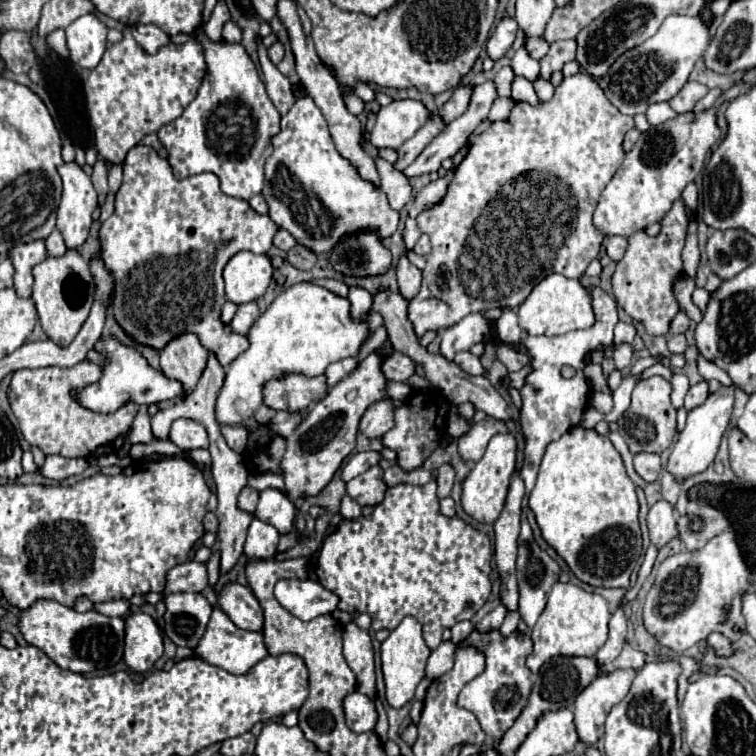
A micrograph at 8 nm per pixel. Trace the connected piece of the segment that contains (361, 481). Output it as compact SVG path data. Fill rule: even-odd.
M374 465L368 471L364 471L362 475L354 477L352 481L346 483L346 491L348 495L358 503L358 505L378 505L384 497L386 485L382 481L382 467Z

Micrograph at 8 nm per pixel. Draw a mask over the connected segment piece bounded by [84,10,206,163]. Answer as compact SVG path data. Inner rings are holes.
M97 10L93 14L108 28L120 29L124 33L120 43L108 45L104 57L96 69L90 71L90 77L84 83L86 109L94 129L96 149L106 161L122 163L126 153L136 147L144 135L154 133L162 125L180 117L188 103L196 97L196 91L206 73L204 49L200 43L190 39L182 45L168 43L150 55L138 45L126 25Z

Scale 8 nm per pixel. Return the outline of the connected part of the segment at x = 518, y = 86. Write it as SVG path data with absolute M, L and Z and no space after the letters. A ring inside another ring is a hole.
M516 75L514 81L512 81L512 95L510 97L514 101L526 101L530 105L536 105L538 103L538 97L534 93L532 83L526 77L520 77L520 75Z

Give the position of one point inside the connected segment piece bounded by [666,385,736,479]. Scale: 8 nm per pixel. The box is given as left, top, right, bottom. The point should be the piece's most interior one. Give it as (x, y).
(696, 447)

